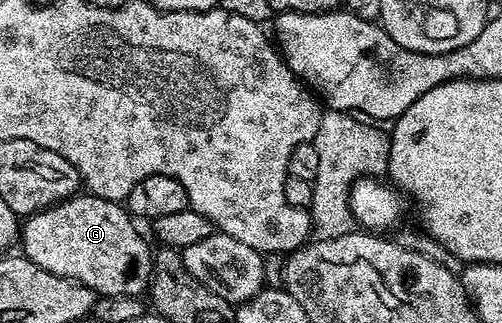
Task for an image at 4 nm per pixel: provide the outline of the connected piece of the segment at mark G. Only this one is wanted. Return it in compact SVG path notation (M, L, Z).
M77 195L66 201L59 201L40 213L34 213L22 225L23 256L28 257L38 267L59 277L77 281L101 297L140 297L149 288L152 280L153 246L148 246L136 234L137 222L133 220L125 206L119 201L107 201L91 195Z

